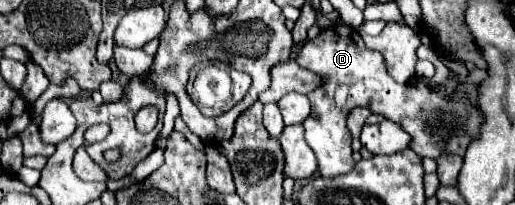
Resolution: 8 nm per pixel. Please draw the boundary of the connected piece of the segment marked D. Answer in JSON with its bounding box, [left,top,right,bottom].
[295,25,483,177]

